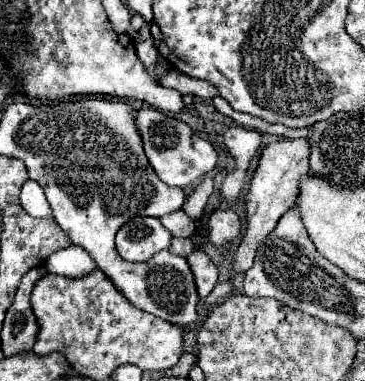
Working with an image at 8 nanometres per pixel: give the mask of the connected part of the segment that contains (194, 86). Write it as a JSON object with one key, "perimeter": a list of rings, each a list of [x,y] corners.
{"perimeter":[[[174,68],[168,72],[168,76],[164,76],[160,80],[160,84],[166,86],[166,88],[174,88],[180,94],[210,94],[210,98],[218,94],[218,92],[214,92],[214,86],[210,86],[210,82],[190,78],[190,76],[186,76],[186,74],[182,74]]]}

